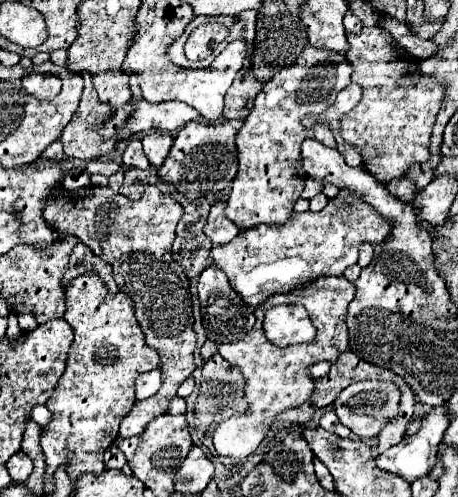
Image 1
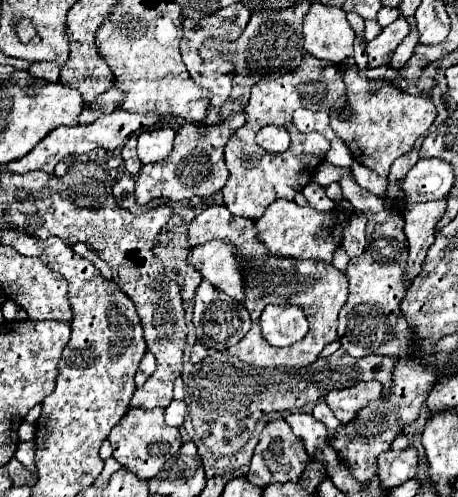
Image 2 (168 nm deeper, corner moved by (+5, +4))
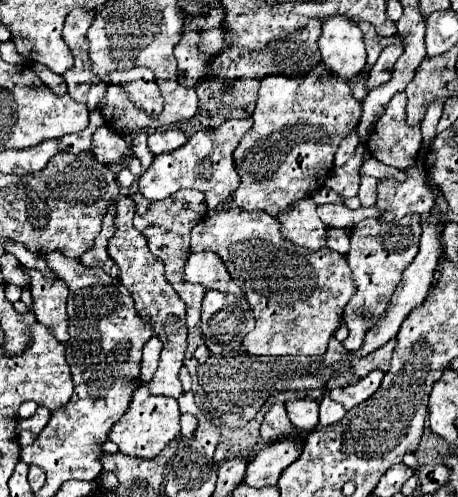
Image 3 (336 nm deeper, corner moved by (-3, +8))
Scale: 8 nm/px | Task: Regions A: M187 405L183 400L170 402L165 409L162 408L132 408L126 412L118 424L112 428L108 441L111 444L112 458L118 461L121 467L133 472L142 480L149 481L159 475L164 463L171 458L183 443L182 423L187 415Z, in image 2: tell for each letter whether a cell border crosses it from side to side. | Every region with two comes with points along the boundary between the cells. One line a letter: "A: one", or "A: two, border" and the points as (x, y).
A: two, border (165, 409), (164, 419), (171, 426), (178, 427), (181, 430)

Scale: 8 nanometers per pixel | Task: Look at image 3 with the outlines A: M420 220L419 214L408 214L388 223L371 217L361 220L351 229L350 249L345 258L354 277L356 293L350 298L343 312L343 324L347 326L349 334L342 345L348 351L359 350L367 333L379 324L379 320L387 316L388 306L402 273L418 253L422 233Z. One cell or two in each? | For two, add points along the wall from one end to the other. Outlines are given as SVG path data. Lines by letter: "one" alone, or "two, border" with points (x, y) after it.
A: one

